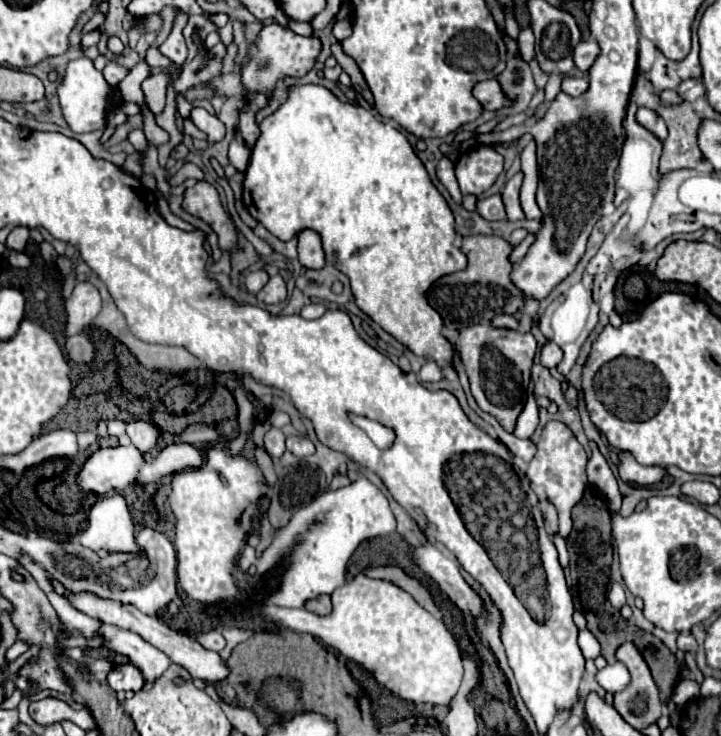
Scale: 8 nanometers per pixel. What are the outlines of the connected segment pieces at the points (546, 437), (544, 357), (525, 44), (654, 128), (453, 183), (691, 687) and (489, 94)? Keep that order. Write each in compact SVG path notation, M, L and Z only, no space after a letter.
M550 421L544 431L542 437L538 441L538 453L534 455L534 459L530 461L530 471L528 477L532 483L542 483L546 489L548 499L554 503L558 517L560 517L560 525L558 525L558 533L562 537L568 537L570 529L572 529L572 509L574 505L580 501L580 497L584 497L584 491L588 487L588 479L586 479L586 453L582 449L582 445L576 441L574 433L558 421Z
M546 341L546 345L542 347L540 363L542 363L546 369L554 369L560 361L562 361L562 349L560 349L554 341Z
M530 29L520 31L520 37L518 37L518 53L520 53L520 57L526 63L534 59L534 35L532 35Z
M640 107L638 113L636 113L636 121L638 121L642 127L646 127L648 131L652 131L660 141L664 141L664 139L668 137L668 131L666 131L664 121L662 121L656 113L652 113L650 109Z
M446 157L440 159L440 163L438 163L438 167L436 167L436 175L438 175L440 183L448 189L448 193L452 195L452 199L454 199L456 203L460 203L462 193L460 193L458 181L456 181L456 177L454 177L454 163L448 161Z
M689 679L682 680L674 689L672 701L680 707L692 699L697 699L700 696L698 688L699 686L694 685Z
M488 79L488 81L480 81L474 87L474 97L482 103L484 109L490 111L498 111L502 107L512 105L512 99L502 91L502 85L498 83L498 79Z

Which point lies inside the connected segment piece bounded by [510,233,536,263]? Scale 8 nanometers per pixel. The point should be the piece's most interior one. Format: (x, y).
(519, 252)

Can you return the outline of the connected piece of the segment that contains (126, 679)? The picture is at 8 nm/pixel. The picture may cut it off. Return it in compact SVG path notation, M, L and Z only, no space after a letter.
M114 665L112 671L106 675L106 681L114 691L138 691L138 689L142 689L140 671L134 665Z

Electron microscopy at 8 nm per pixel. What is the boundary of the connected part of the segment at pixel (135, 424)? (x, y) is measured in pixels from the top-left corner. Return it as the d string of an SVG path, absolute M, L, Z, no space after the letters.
M142 419L128 421L128 423L126 423L126 433L128 433L128 437L132 439L132 443L134 443L142 453L146 453L150 447L154 447L156 437L158 437L158 429L156 429L154 425L150 425L150 423L146 423L146 425L142 425L142 423L144 423Z

